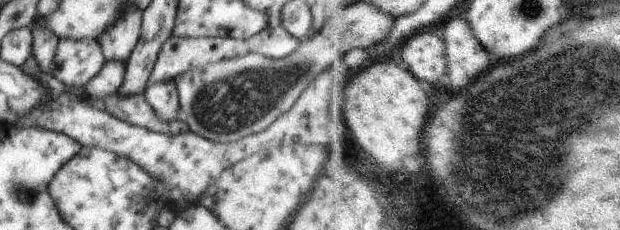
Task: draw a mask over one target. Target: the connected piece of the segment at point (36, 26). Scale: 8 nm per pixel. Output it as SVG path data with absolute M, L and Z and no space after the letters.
M38 18L33 22L31 32L33 38L32 56L36 61L37 67L40 72L53 75L52 71L55 67L55 54L59 40L38 22Z

